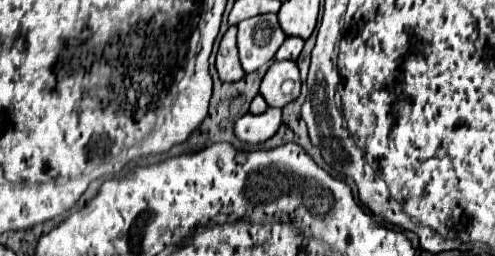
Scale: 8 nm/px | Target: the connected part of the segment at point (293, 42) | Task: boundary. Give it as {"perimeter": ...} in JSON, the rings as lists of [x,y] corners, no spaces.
{"perimeter":[[[286,37],[286,41],[276,51],[276,61],[282,61],[282,59],[298,59],[302,47],[304,47],[304,39],[300,39],[300,37]]]}

